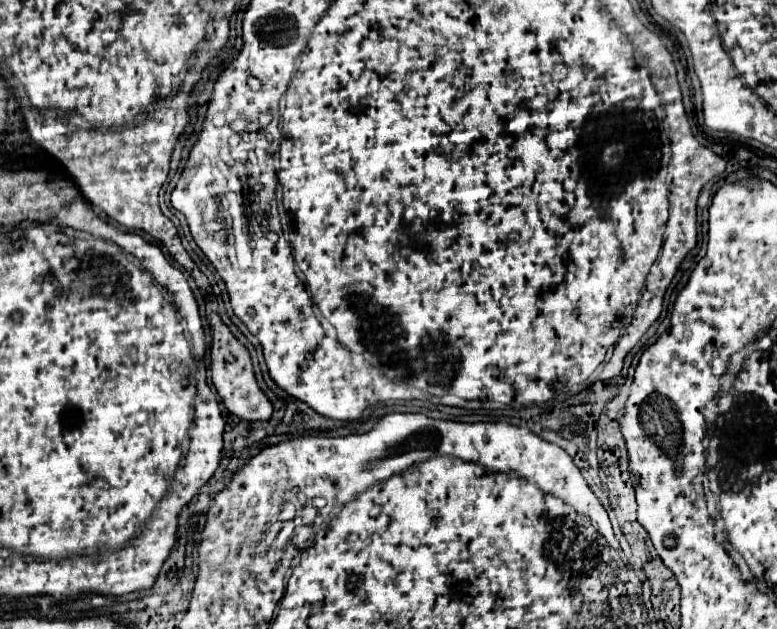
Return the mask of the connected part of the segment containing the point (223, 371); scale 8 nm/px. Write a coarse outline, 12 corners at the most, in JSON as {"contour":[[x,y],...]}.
{"contour":[[219,316],[211,326],[211,382],[227,410],[269,420],[249,350]]}

